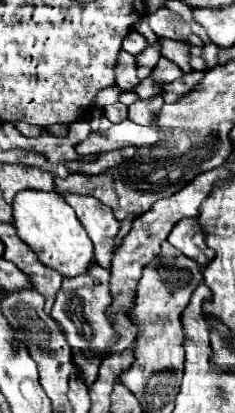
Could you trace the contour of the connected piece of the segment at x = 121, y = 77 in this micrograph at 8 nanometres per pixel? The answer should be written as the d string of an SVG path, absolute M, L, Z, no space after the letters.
M120 50L120 58L116 62L116 84L122 90L134 90L134 86L138 84L134 56L124 52L124 50Z

